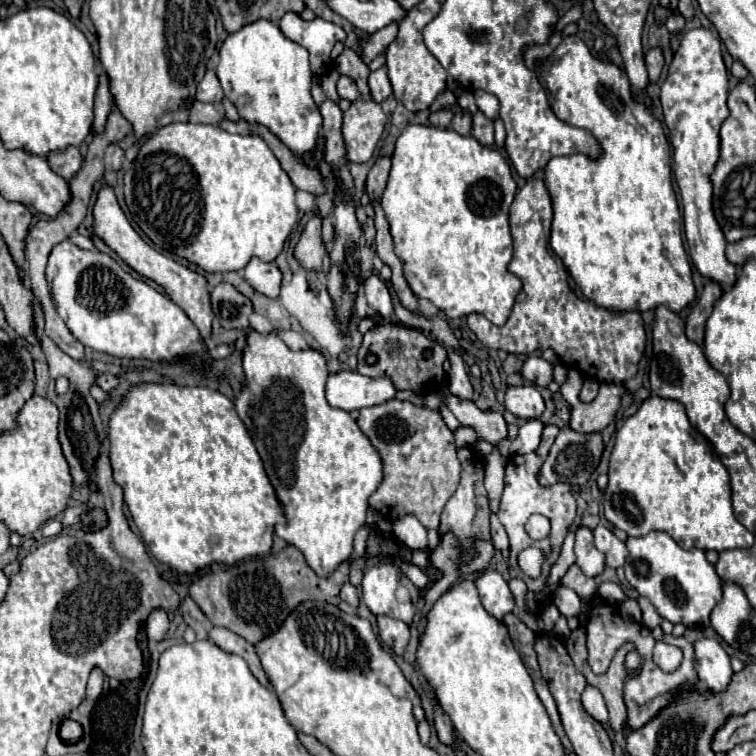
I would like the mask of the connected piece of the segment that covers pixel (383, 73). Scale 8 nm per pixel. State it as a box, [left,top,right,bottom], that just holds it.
[369,67,393,103]

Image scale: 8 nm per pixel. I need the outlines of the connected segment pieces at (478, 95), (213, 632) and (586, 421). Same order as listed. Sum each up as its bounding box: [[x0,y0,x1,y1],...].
[[473,89,499,119],[209,627,269,687],[561,369,625,433]]

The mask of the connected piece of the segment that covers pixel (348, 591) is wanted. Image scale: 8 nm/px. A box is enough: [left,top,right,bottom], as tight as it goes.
[341,583,359,607]

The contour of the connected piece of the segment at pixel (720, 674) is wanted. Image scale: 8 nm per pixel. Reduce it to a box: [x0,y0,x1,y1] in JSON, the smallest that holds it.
[695,639,733,693]

